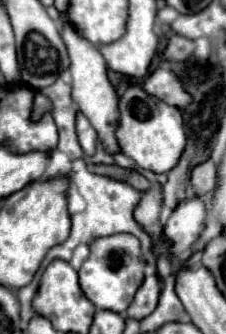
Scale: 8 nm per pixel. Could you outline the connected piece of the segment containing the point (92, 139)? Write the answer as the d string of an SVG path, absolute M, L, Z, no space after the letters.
M77 114L77 136L79 136L79 144L83 148L83 154L93 156L97 150L97 132L83 114Z

